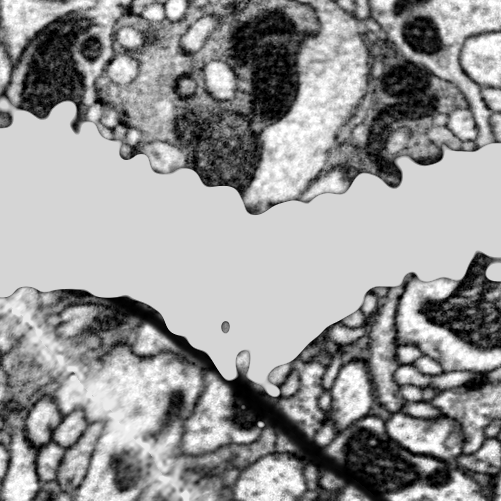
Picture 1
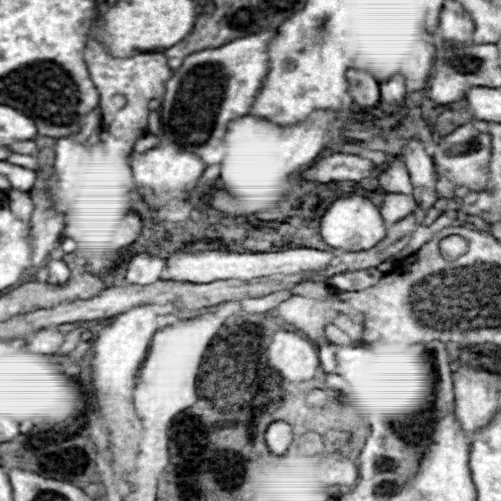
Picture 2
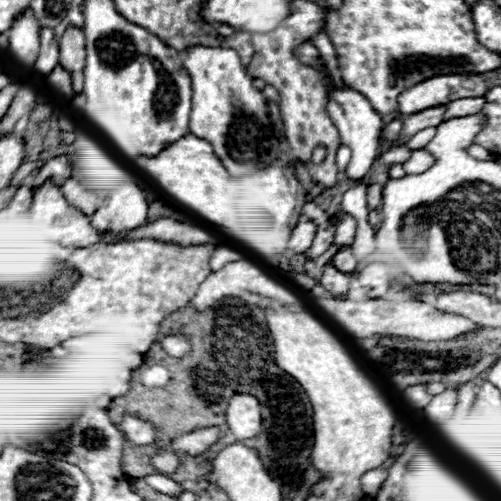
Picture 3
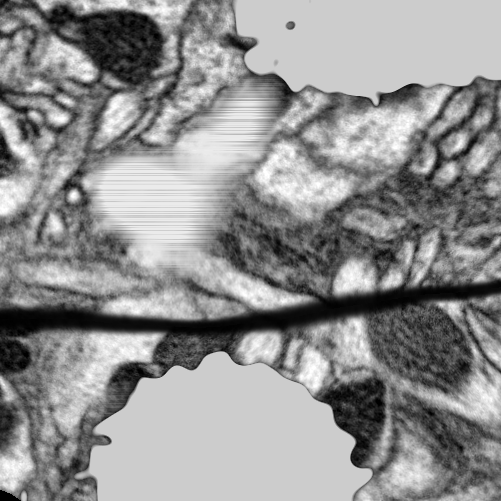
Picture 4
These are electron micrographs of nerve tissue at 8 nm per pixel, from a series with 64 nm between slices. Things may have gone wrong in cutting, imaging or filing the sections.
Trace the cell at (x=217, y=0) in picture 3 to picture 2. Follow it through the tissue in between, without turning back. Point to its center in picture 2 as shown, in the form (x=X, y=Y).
(x=147, y=20)

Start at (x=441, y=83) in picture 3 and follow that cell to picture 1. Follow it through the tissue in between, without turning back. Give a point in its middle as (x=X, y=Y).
(x=442, y=438)

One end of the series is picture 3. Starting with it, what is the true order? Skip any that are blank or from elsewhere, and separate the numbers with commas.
3, 1, 4, 2

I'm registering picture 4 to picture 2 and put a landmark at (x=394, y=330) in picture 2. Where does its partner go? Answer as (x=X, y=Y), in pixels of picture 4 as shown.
(x=354, y=342)

